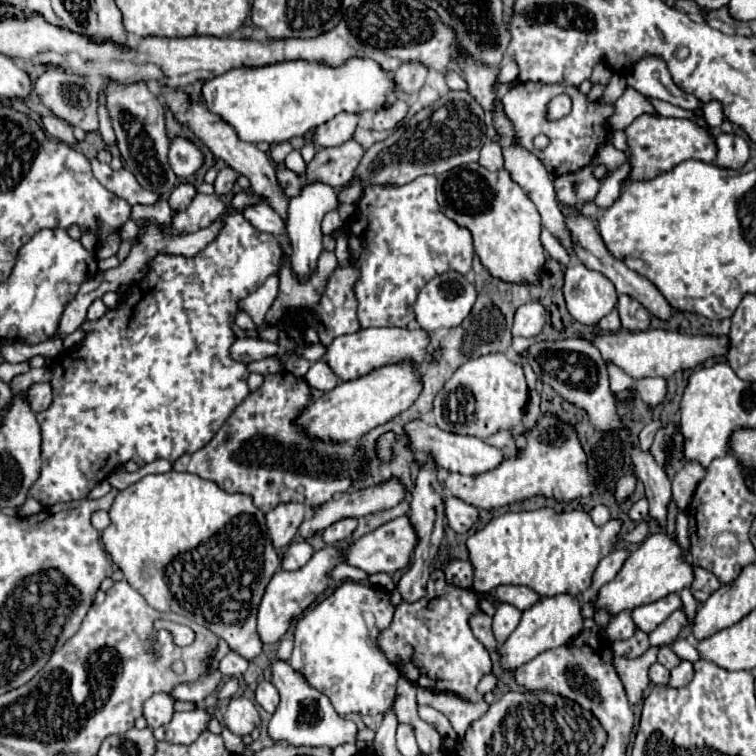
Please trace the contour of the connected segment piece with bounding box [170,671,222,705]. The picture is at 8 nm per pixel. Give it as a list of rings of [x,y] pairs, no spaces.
[[[216,671],[212,675],[198,679],[198,681],[192,681],[186,685],[176,685],[170,691],[170,697],[176,701],[192,701],[192,703],[200,705],[206,699],[206,695],[210,695],[218,687],[220,679],[222,679],[222,675],[220,675],[220,671]]]

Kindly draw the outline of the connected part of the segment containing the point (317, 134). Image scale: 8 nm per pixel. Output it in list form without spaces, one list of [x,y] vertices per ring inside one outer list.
[[[336,115],[334,119],[330,119],[330,123],[324,123],[314,131],[312,143],[318,145],[320,149],[338,147],[346,143],[348,139],[352,139],[358,119],[360,115]]]

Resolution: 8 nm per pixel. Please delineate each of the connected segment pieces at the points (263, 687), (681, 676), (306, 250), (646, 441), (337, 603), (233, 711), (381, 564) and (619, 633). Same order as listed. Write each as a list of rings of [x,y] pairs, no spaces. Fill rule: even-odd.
[[[260,681],[258,689],[256,689],[256,701],[264,707],[264,711],[274,713],[278,709],[278,703],[280,703],[278,689],[270,681]]]
[[[680,661],[680,665],[674,667],[674,669],[670,671],[668,687],[674,687],[674,689],[678,689],[678,687],[686,687],[686,685],[690,683],[692,675],[694,675],[692,663],[690,663],[690,661]]]
[[[310,181],[304,183],[300,189],[300,195],[292,197],[288,203],[288,221],[286,231],[292,241],[292,271],[296,273],[298,281],[306,281],[306,275],[316,267],[318,255],[322,253],[322,219],[326,213],[338,209],[338,197],[336,189],[322,181]]]
[[[652,421],[652,423],[648,423],[648,425],[640,431],[640,435],[638,435],[638,449],[642,449],[642,451],[648,451],[648,449],[650,449],[650,443],[652,443],[654,431],[658,429],[658,423],[660,423],[660,421]]]
[[[344,581],[334,589],[330,597],[320,601],[316,607],[308,609],[298,619],[294,629],[294,651],[290,657],[290,665],[304,675],[310,687],[324,693],[332,701],[338,715],[378,715],[386,713],[392,707],[396,695],[396,681],[400,673],[376,647],[376,635],[390,625],[392,615],[394,605],[390,601],[388,591],[384,591],[382,587],[368,587],[358,581]]]
[[[232,697],[228,709],[224,709],[224,725],[236,735],[248,735],[260,725],[256,705],[246,697]]]
[[[402,515],[398,519],[392,519],[392,521],[384,523],[384,525],[380,525],[372,533],[366,533],[360,539],[352,541],[344,549],[344,557],[346,557],[348,565],[358,567],[358,569],[366,571],[368,575],[394,573],[394,571],[400,571],[400,569],[404,569],[408,565],[408,561],[412,557],[412,551],[414,551],[414,543],[416,543],[414,527],[410,527],[408,515]]]
[[[622,611],[616,617],[612,617],[612,621],[606,627],[610,639],[620,641],[620,639],[630,639],[636,631],[636,625],[632,621],[632,611]]]

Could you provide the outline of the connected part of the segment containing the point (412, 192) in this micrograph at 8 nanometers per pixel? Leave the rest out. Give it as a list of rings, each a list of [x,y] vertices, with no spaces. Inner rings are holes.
[[[424,175],[402,187],[366,187],[346,233],[352,263],[360,269],[354,293],[362,329],[406,327],[414,319],[412,307],[420,289],[434,275],[446,271],[466,275],[472,267],[474,249],[470,231],[458,227],[438,211],[436,177],[432,175]]]

